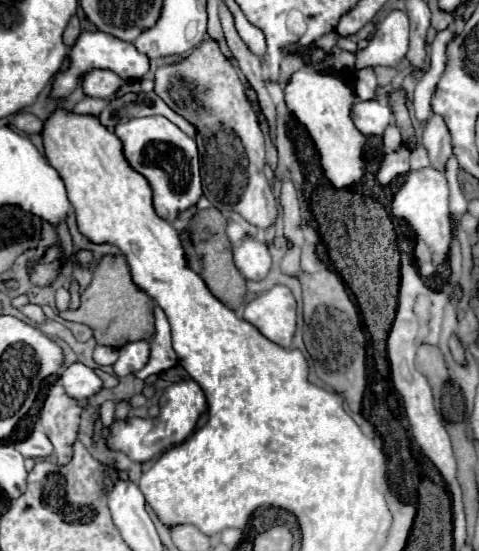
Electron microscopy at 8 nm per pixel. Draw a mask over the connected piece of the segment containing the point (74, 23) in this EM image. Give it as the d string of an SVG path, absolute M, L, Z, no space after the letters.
M73 16L73 18L69 20L65 32L63 32L63 42L65 42L65 46L71 46L71 44L77 40L79 32L81 32L81 22L79 22L77 16Z

